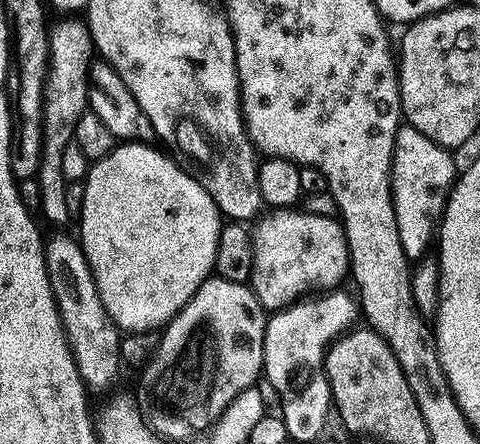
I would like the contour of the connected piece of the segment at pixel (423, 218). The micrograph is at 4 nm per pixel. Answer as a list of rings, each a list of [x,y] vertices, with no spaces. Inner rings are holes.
[[[407,123],[402,124],[395,135],[393,148],[393,166],[389,172],[389,181],[393,185],[393,206],[395,207],[395,223],[399,227],[399,243],[403,243],[403,251],[410,262],[416,263],[426,256],[429,244],[434,244],[439,233],[441,218],[445,215],[445,205],[449,202],[449,190],[452,189],[455,178],[459,173],[459,165],[453,162],[454,154],[427,139],[423,131],[415,131]]]

